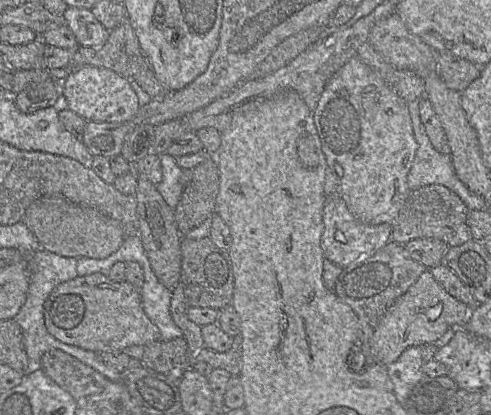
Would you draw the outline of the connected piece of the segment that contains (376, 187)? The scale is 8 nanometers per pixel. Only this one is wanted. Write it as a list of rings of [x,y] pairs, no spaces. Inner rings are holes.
[[[355,55],[325,85],[313,120],[327,167],[338,177],[350,213],[364,224],[393,224],[411,192],[407,176],[418,149],[408,104]]]

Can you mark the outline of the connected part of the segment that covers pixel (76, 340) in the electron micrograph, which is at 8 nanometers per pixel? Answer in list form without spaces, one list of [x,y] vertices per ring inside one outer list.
[[[101,273],[59,284],[44,303],[44,321],[57,340],[96,353],[122,352],[129,346],[162,341],[158,327],[143,310],[140,290],[126,280],[114,282]]]

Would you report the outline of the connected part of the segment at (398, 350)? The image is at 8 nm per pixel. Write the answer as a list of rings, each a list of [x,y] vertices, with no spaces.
[[[427,269],[381,318],[370,340],[371,352],[378,363],[391,364],[407,348],[433,344],[449,328],[464,327],[471,311],[451,296]]]

